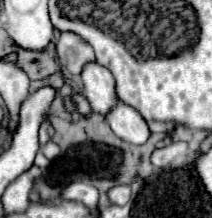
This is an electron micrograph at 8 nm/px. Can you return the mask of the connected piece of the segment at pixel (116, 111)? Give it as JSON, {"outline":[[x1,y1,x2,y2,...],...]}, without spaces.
{"outline":[[118,101,116,107,106,115,106,123,114,131,114,135,134,145,142,145,150,137,150,131,142,115,122,101]]}

